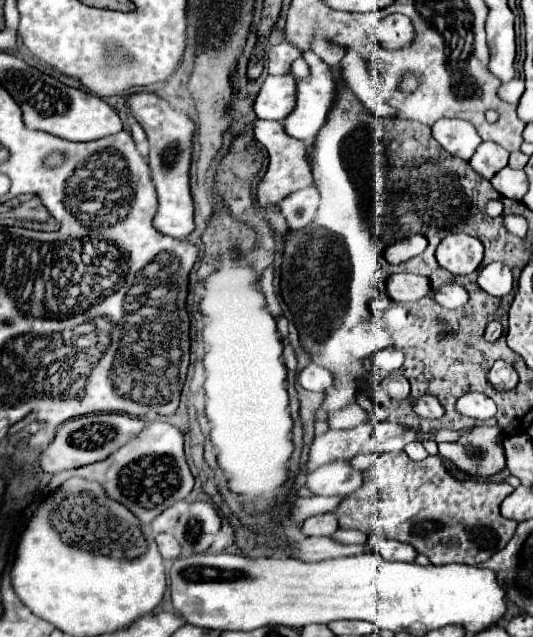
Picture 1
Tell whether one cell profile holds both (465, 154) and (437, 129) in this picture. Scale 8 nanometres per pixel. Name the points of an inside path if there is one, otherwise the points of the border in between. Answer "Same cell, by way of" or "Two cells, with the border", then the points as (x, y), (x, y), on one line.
Same cell, by way of (460, 136)

